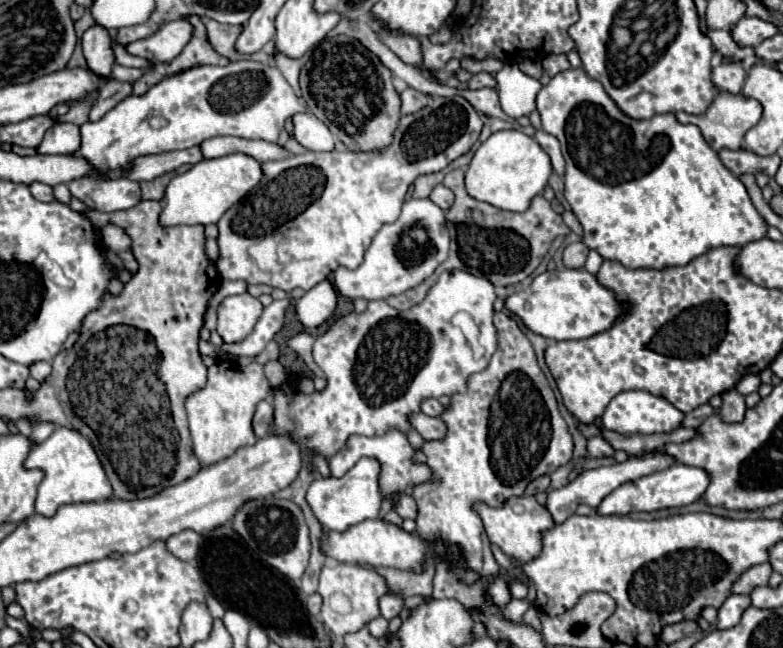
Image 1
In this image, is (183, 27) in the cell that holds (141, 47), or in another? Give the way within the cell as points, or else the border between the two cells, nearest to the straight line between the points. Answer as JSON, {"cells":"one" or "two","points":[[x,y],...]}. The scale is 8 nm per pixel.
{"cells":"one","points":[[141,46]]}

